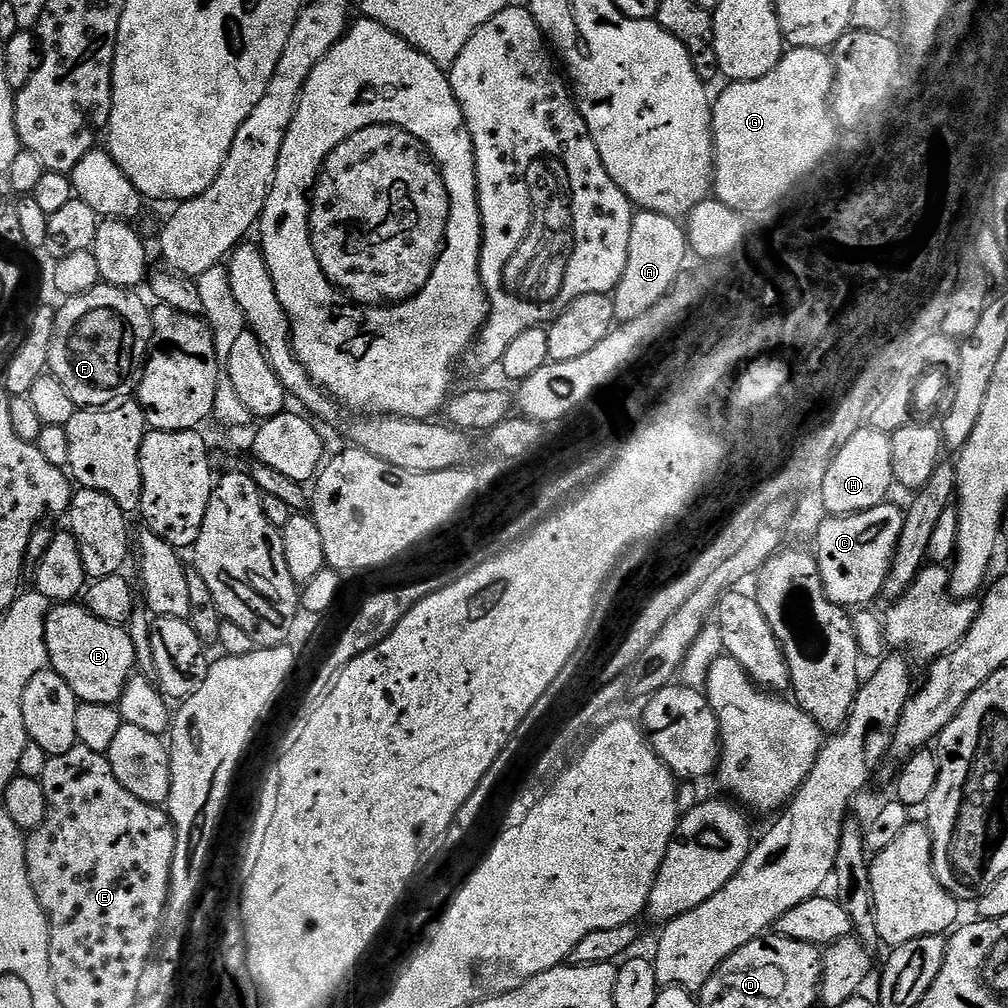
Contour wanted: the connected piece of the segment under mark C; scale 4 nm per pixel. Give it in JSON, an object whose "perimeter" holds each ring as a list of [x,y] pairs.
{"perimeter":[[[885,502],[849,516],[828,516],[818,526],[814,535],[814,555],[825,594],[833,603],[856,610],[871,605],[868,603],[881,595],[891,572],[904,520],[901,506],[892,503]]]}

